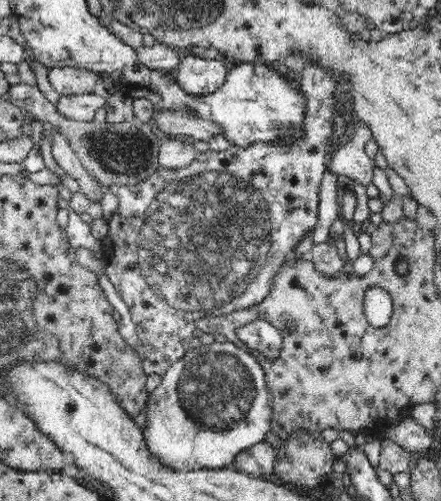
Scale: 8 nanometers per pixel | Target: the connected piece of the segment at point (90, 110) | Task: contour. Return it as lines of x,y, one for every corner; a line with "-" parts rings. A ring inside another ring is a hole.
94,93
62,95
58,100
57,110
69,120
92,121
94,113
106,103
106,97
99,97

